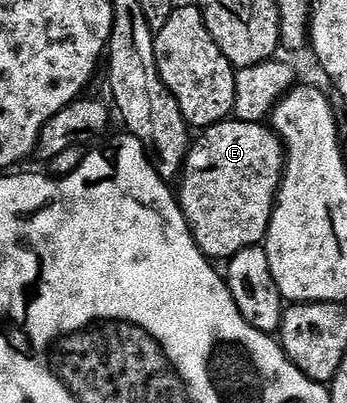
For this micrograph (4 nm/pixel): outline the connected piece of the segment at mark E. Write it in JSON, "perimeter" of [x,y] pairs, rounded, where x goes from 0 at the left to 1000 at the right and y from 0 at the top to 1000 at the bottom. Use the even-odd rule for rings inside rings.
{"perimeter":[[[683,295],[602,310],[597,320],[579,323],[573,340],[582,342],[573,350],[568,342],[550,357],[548,377],[536,385],[536,407],[524,412],[507,486],[571,620],[608,643],[660,643],[692,623],[764,600],[778,536],[790,521],[790,494],[813,454],[818,372],[787,318],[755,305],[697,303]]]}

